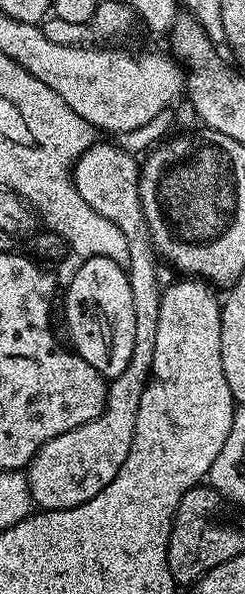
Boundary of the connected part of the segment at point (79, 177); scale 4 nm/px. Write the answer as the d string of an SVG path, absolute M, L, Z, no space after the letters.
M96 142L78 158L73 179L81 198L96 212L112 220L125 234L129 244L127 274L132 287L136 315L135 343L124 372L107 385L106 409L96 420L82 424L72 432L46 441L26 468L31 501L42 510L71 510L94 499L115 479L123 467L135 438L136 417L147 380L150 378L156 350L162 284L158 282L158 253L150 245L140 198L141 165L133 153L121 145Z

